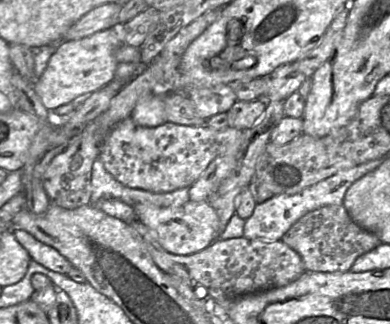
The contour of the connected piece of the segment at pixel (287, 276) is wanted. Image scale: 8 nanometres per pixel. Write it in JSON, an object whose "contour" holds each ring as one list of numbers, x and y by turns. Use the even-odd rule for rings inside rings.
{"contour":[[139,219,130,223,146,244,157,266,168,275,189,280,201,294,207,294,222,307,234,299,280,288,298,279,306,270,304,263,293,249,279,241,267,239,216,239,207,248,190,255,176,255,165,250,155,233]]}

